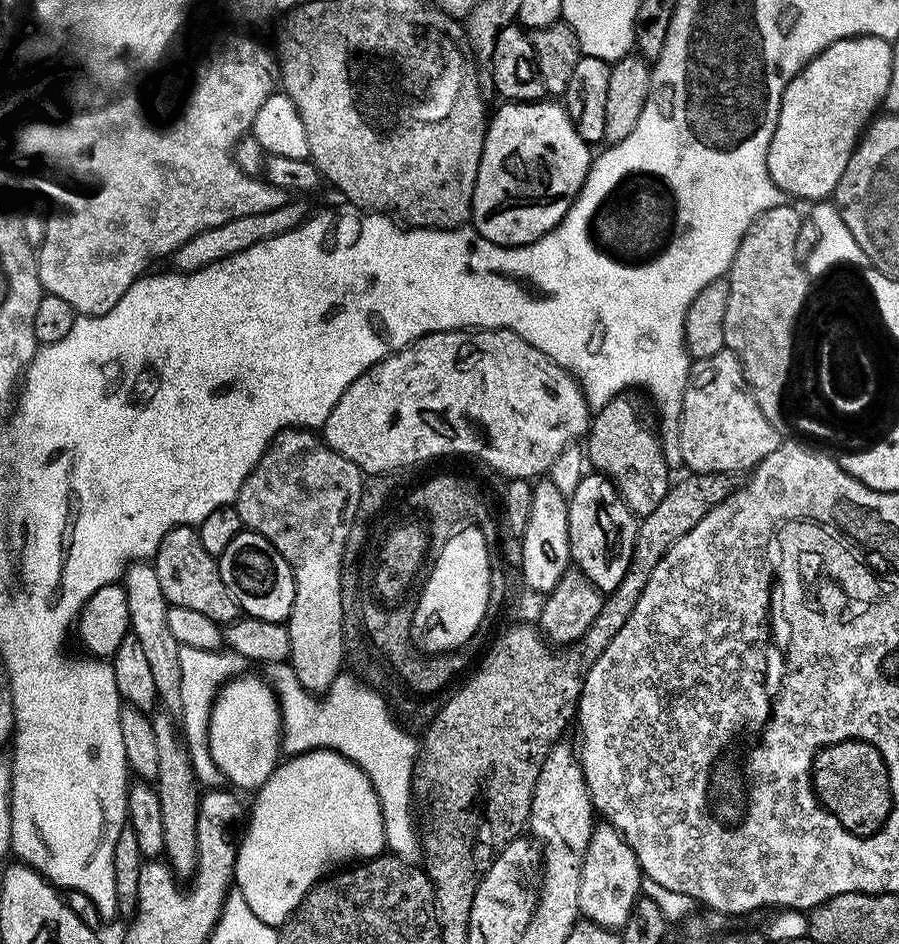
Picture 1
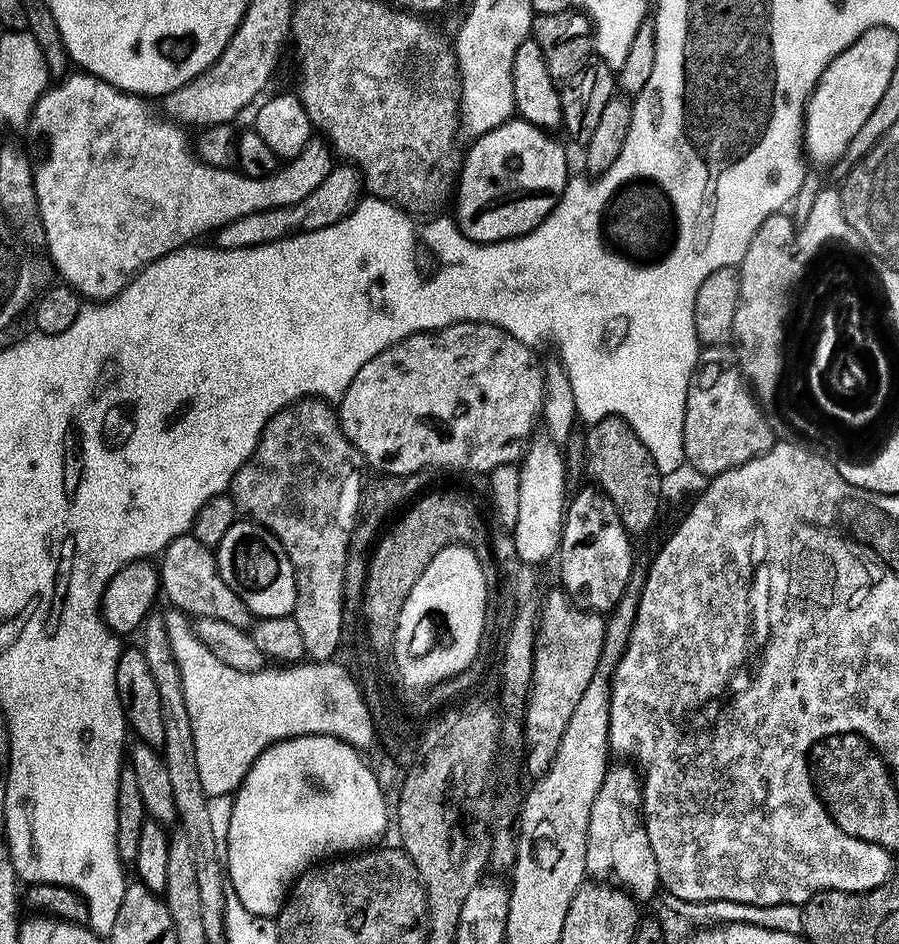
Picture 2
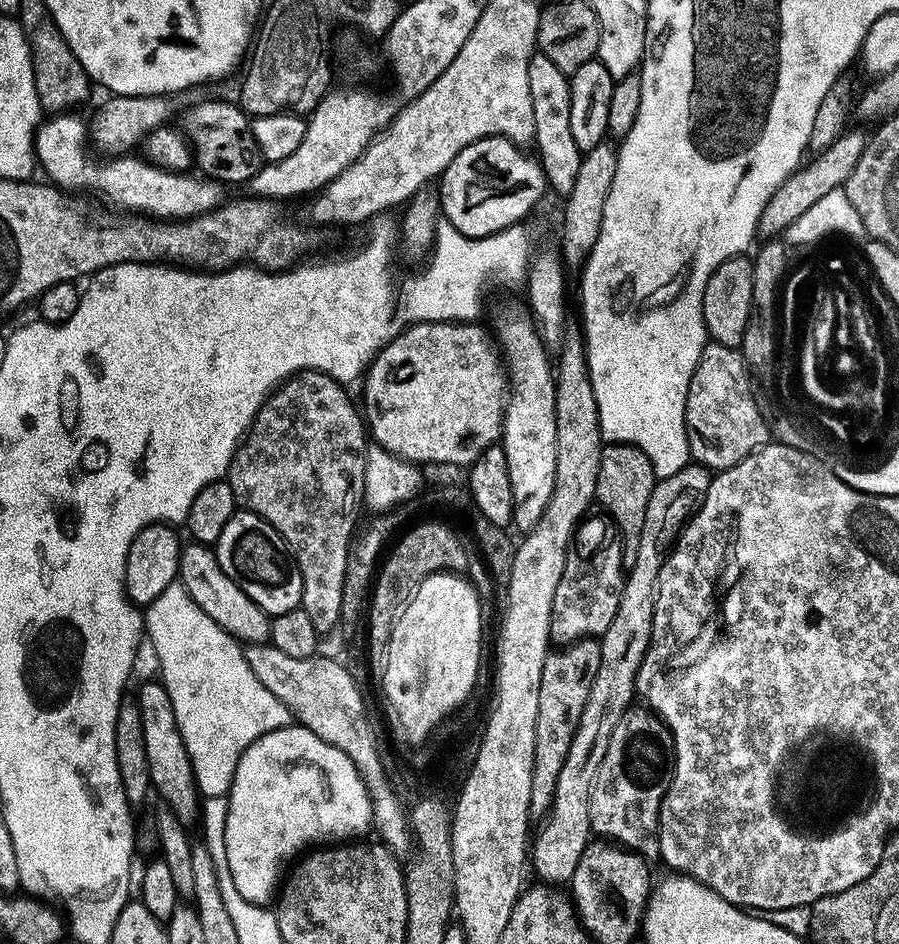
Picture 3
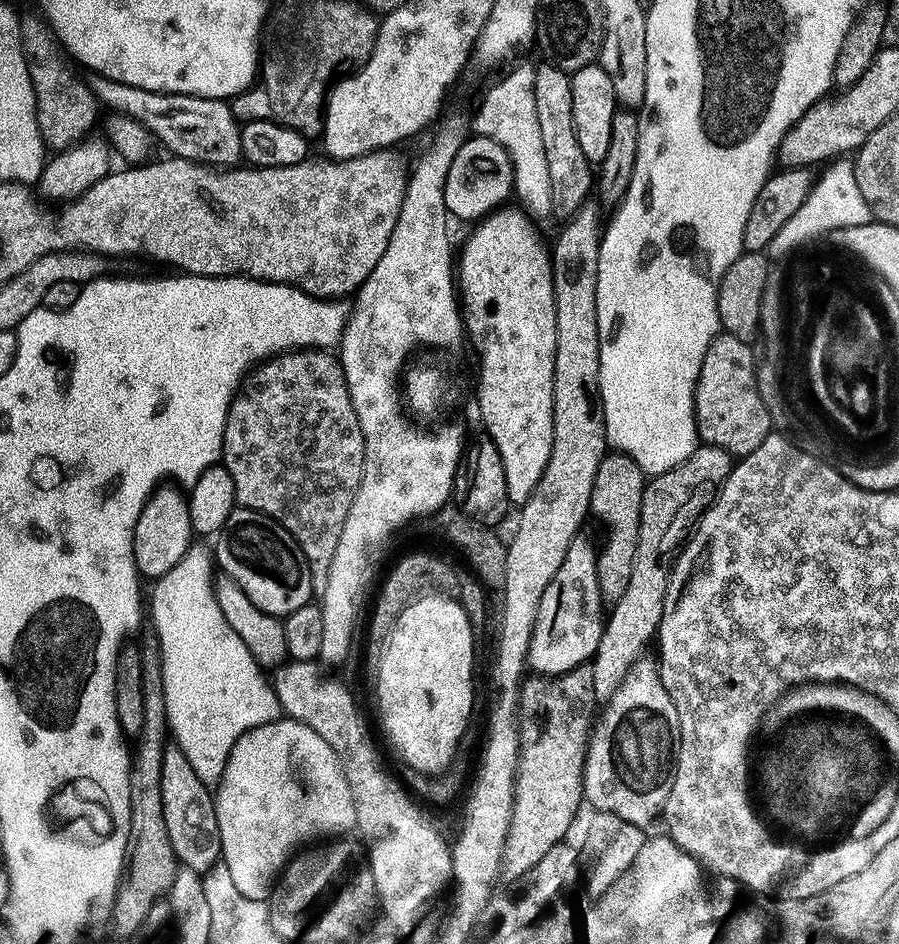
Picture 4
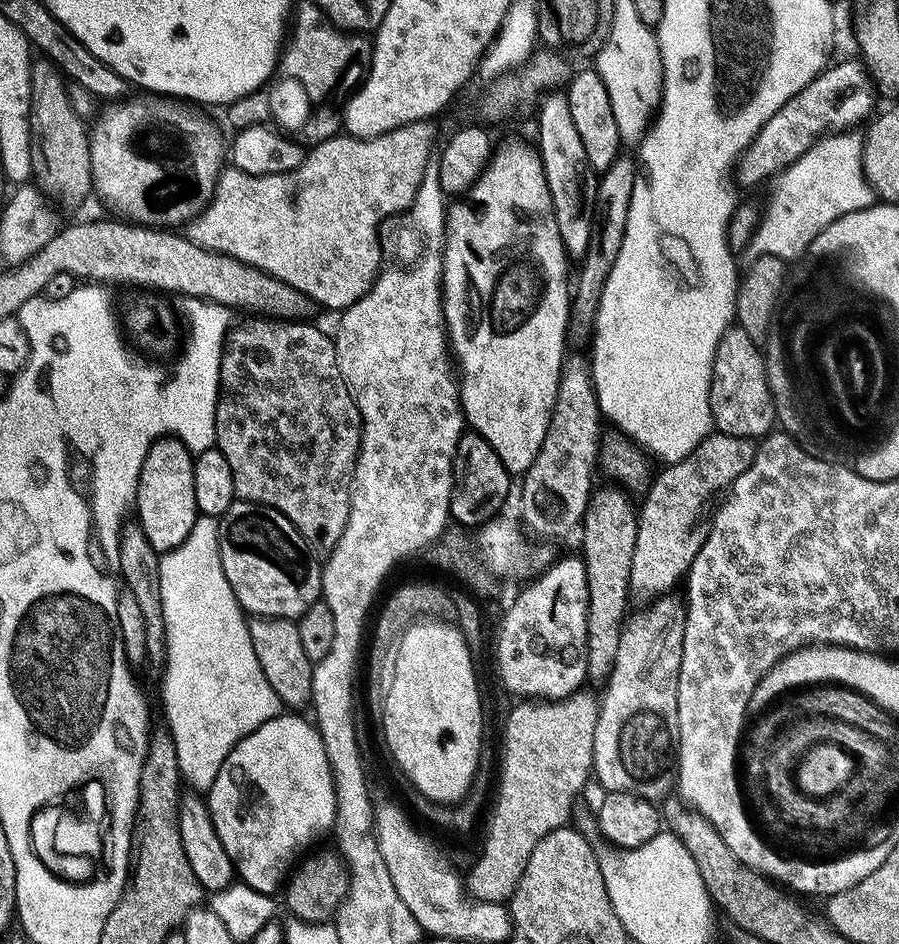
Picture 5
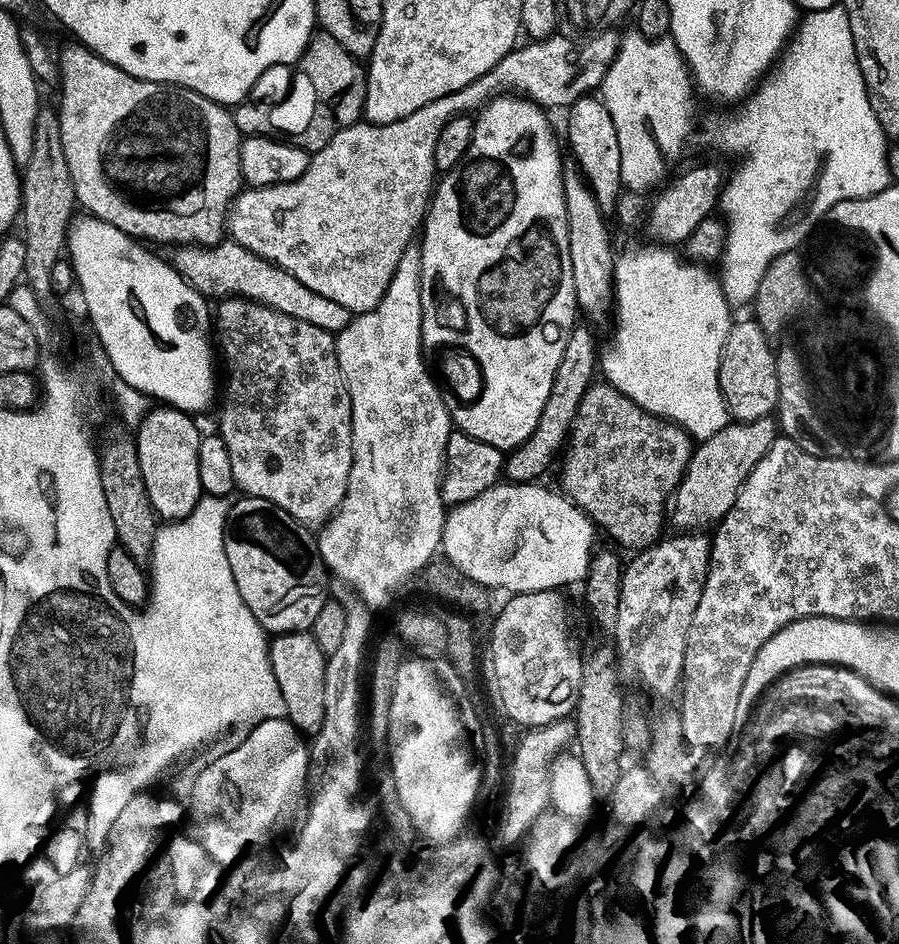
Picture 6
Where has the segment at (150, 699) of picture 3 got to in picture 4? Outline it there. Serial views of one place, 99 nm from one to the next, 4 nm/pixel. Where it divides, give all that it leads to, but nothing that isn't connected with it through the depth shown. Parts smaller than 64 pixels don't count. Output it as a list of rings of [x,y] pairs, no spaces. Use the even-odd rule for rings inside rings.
[[[168,746],[164,749],[162,758],[162,814],[166,818],[166,834],[170,834],[170,846],[174,846],[174,854],[177,861],[183,867],[201,874],[208,873],[212,867],[221,863],[220,835],[218,834],[218,818],[216,817],[216,801],[214,792],[205,784],[194,766],[190,766],[190,758],[179,746]]]

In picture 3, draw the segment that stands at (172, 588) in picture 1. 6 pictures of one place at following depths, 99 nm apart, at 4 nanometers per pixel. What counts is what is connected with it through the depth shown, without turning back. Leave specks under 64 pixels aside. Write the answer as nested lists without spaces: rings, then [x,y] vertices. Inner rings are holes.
[[[188,542],[180,550],[180,575],[178,582],[190,594],[200,609],[203,610],[222,630],[226,630],[238,642],[243,645],[269,643],[272,621],[268,613],[263,612],[252,599],[250,599],[234,582],[234,578],[227,576],[222,570],[222,566],[216,560],[216,553],[207,544]]]

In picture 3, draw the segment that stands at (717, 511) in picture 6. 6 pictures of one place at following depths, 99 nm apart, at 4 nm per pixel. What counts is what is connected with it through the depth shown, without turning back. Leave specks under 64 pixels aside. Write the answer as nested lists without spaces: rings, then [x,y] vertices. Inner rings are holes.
[[[689,462],[682,470],[678,470],[678,474],[657,479],[650,494],[650,503],[646,506],[646,523],[642,525],[642,538],[638,543],[638,558],[634,566],[627,569],[624,588],[620,591],[618,614],[614,614],[614,622],[610,622],[603,636],[599,637],[602,662],[598,662],[598,674],[594,678],[594,686],[590,686],[590,698],[586,698],[586,710],[582,710],[582,718],[578,718],[578,730],[574,734],[574,742],[570,742],[570,754],[566,754],[566,762],[562,762],[562,774],[558,774],[552,806],[543,817],[544,825],[540,833],[537,836],[535,833],[530,844],[531,871],[533,868],[544,879],[541,881],[549,885],[560,886],[563,880],[564,883],[571,881],[590,843],[590,794],[602,766],[602,758],[606,758],[606,746],[610,746],[614,726],[618,726],[622,714],[628,711],[637,695],[636,675],[652,637],[658,574],[677,536],[704,501],[712,477],[713,473],[709,469]]]

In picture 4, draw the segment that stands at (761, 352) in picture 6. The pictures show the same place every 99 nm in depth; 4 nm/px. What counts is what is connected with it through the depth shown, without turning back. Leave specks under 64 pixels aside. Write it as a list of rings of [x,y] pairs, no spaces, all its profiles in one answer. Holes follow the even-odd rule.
[[[727,334],[717,335],[704,355],[700,373],[696,379],[696,431],[705,445],[726,450],[733,458],[743,458],[758,450],[762,442],[773,431],[773,413],[768,412],[756,389],[757,361],[752,361],[752,352],[745,341]]]

